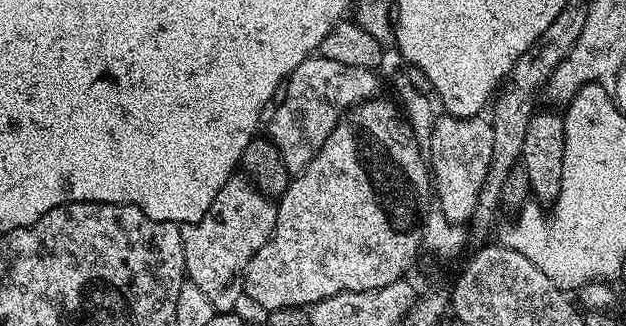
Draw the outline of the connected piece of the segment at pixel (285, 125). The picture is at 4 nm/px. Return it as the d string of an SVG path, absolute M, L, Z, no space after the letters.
M320 57L305 59L289 74L283 84L283 94L272 108L274 111L269 119L267 137L275 145L275 149L279 149L279 157L283 157L283 165L287 165L291 173L302 171L317 156L319 149L333 132L339 112L329 103L354 99L352 102L358 105L376 96L377 74L376 70L367 67L348 67L339 65L339 61L334 59Z

